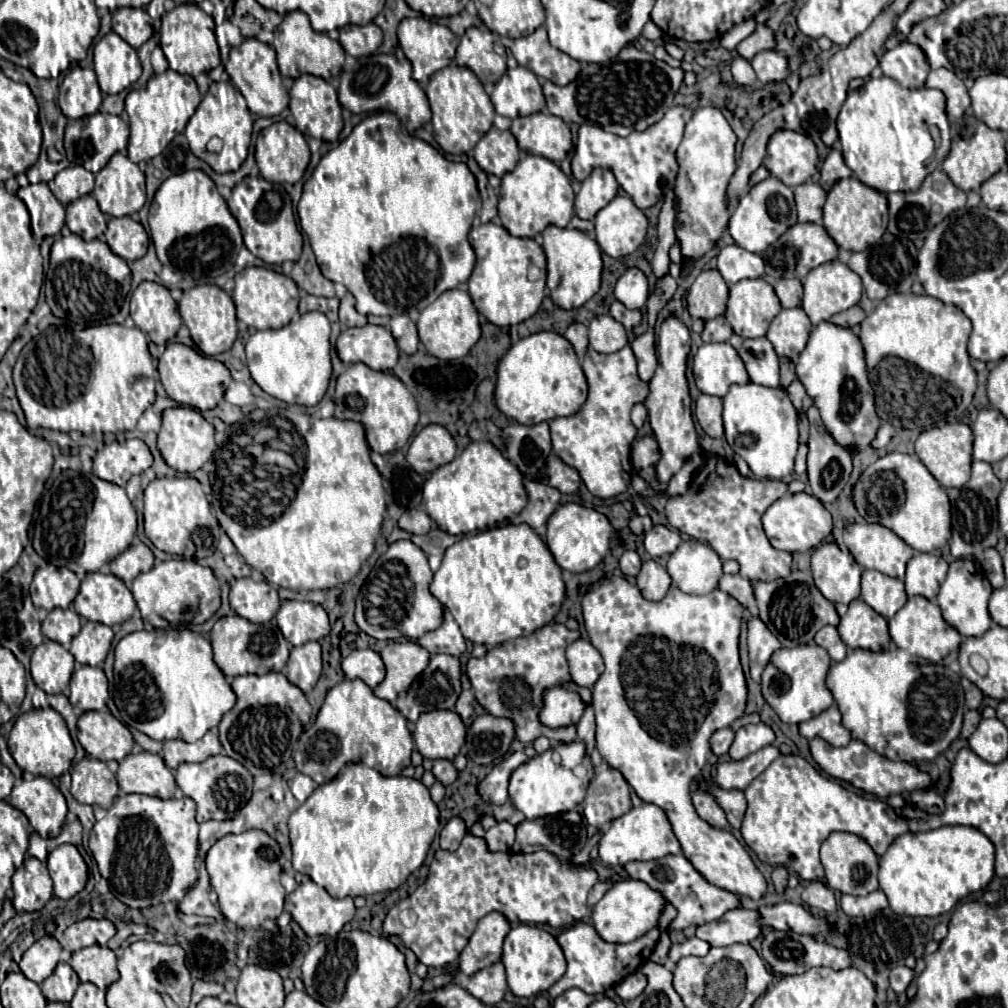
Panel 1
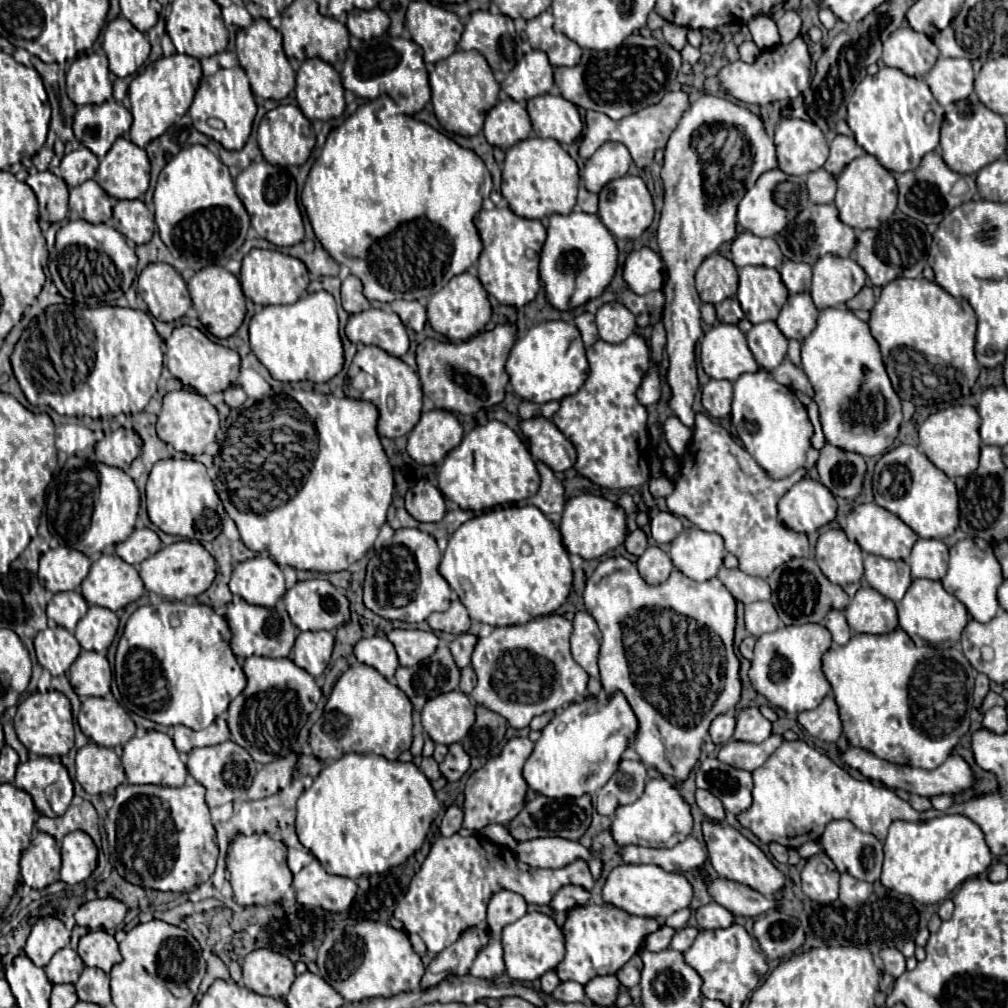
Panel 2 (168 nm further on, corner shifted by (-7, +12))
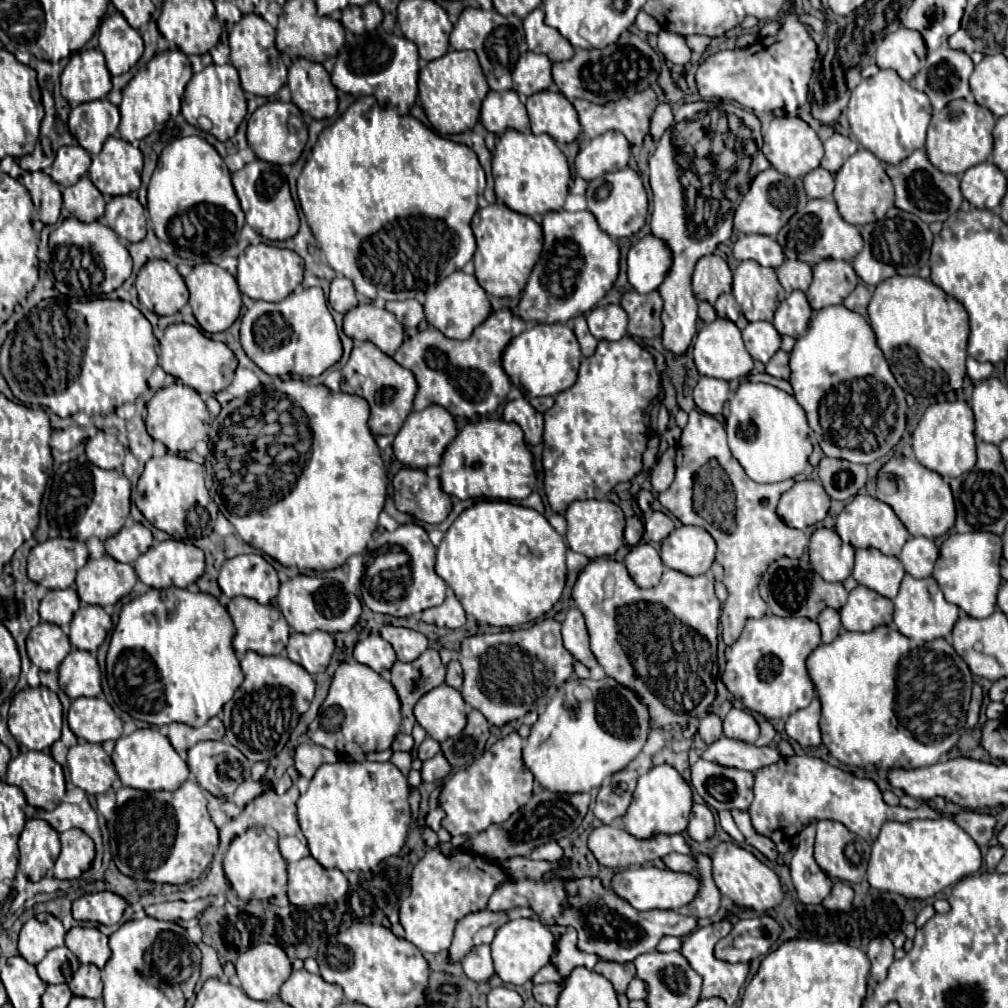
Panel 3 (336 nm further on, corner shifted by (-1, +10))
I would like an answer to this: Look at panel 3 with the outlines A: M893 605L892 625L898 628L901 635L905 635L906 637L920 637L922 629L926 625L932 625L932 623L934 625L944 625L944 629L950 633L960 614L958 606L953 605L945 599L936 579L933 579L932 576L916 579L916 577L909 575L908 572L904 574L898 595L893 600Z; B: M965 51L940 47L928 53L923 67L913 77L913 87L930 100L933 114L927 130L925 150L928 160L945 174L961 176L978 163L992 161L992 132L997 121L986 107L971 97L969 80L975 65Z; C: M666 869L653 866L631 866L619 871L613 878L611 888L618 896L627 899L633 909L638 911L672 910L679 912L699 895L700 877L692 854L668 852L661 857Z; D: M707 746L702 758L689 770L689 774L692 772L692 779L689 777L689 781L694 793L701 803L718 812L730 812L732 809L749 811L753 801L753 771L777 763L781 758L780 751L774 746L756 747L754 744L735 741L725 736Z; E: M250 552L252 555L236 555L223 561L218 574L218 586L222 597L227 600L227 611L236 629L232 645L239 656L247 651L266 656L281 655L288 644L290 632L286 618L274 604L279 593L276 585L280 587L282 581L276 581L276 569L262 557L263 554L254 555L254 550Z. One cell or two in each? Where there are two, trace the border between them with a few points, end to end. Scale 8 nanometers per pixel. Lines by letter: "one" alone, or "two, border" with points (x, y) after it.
A: one
B: two, border (970, 97), (954, 99), (933, 112)
C: two, border (666, 868), (676, 871), (687, 871), (698, 876)
D: two, border (701, 759), (727, 766), (752, 772)
E: two, border (226, 599), (243, 595), (261, 603), (273, 603)

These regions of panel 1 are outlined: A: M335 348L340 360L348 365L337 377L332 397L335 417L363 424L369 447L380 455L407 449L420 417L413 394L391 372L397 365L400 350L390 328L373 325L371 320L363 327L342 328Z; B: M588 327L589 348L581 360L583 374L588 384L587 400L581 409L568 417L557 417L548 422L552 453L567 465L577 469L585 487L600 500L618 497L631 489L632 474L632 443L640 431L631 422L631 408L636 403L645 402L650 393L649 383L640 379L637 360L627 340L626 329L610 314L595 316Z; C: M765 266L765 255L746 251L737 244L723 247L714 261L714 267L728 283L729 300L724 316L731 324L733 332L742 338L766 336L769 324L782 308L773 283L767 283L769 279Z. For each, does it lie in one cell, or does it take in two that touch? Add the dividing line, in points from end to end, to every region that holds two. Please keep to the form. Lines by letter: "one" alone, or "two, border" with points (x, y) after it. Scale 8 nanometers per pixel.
A: two, border (347, 364), (360, 361), (374, 370), (390, 371)
B: two, border (629, 344), (625, 344), (615, 352), (609, 353), (598, 352), (591, 347), (589, 348)
C: two, border (766, 278), (742, 278), (728, 286)

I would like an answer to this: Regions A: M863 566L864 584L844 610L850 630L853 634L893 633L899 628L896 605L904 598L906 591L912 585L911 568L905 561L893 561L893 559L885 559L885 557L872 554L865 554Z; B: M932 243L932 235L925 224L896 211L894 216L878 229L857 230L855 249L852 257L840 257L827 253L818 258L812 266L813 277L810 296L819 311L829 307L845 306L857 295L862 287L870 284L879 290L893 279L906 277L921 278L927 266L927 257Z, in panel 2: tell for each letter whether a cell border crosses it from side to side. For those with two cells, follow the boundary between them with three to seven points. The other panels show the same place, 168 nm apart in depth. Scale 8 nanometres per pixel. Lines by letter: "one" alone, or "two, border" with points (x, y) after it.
A: two, border (864, 583), (875, 588), (896, 604)
B: two, border (852, 256), (865, 272), (869, 283)

